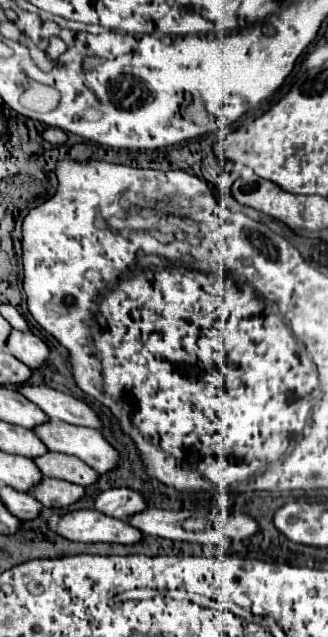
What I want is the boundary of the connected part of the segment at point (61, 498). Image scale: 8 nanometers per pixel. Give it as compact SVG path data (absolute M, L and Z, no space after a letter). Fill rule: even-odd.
M42 478L38 486L30 488L30 494L46 508L68 508L76 500L82 498L84 488L66 480L56 480L56 478Z

